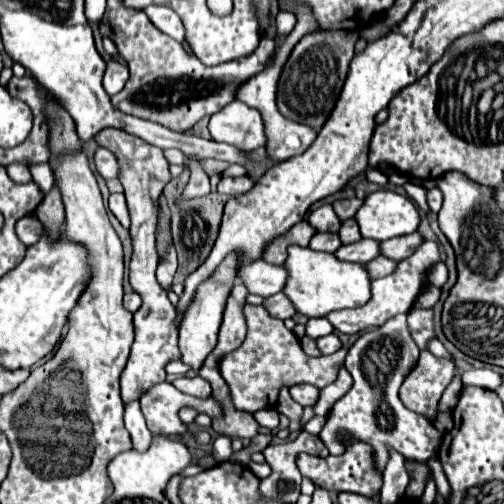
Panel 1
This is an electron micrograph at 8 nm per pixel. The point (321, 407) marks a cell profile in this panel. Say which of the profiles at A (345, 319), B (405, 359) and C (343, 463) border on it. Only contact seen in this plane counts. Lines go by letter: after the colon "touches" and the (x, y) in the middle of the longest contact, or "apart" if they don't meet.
A: apart
B: touches (346, 392)
C: apart

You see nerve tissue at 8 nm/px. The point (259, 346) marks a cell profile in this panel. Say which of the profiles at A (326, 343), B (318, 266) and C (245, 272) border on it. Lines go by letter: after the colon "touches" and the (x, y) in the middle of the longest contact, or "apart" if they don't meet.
A: touches (331, 353)
B: touches (289, 301)
C: touches (272, 294)

